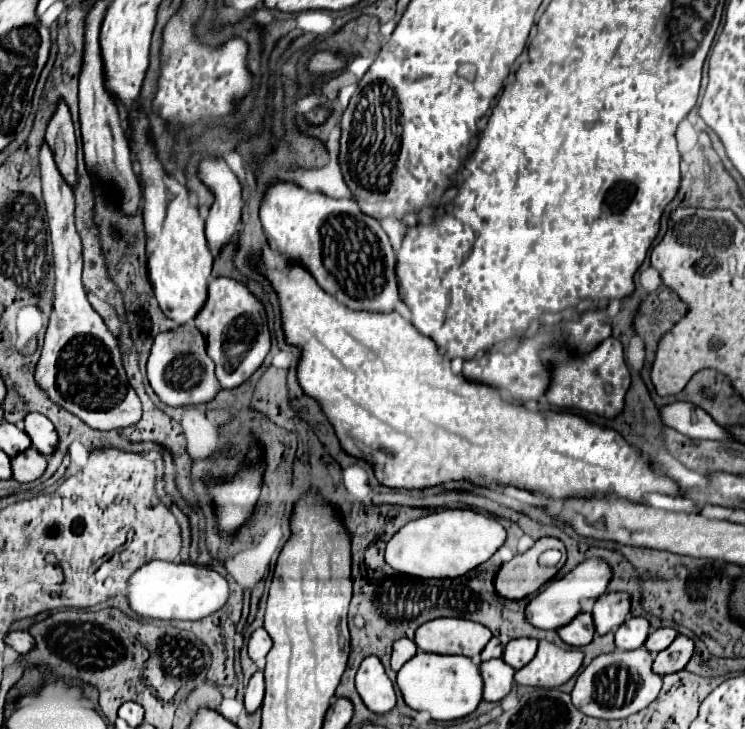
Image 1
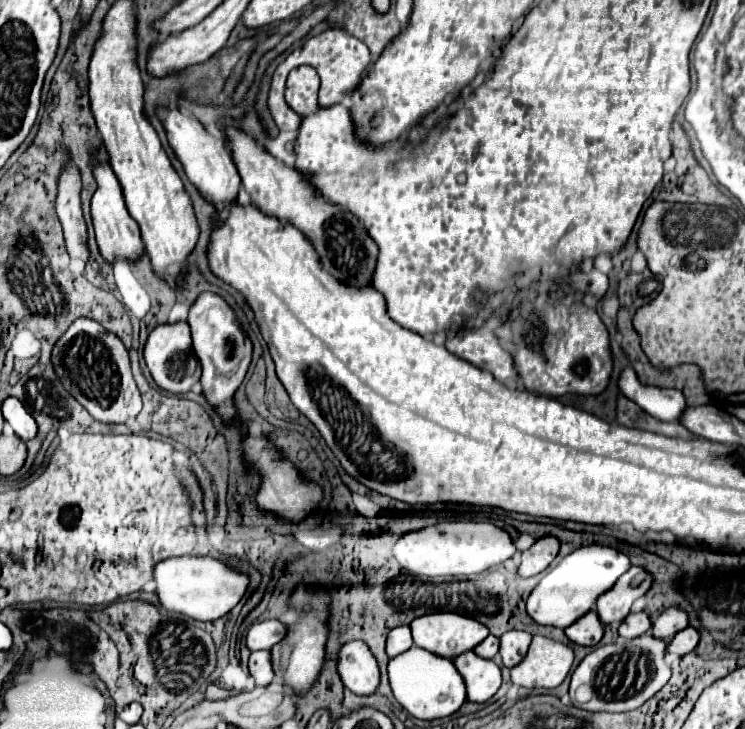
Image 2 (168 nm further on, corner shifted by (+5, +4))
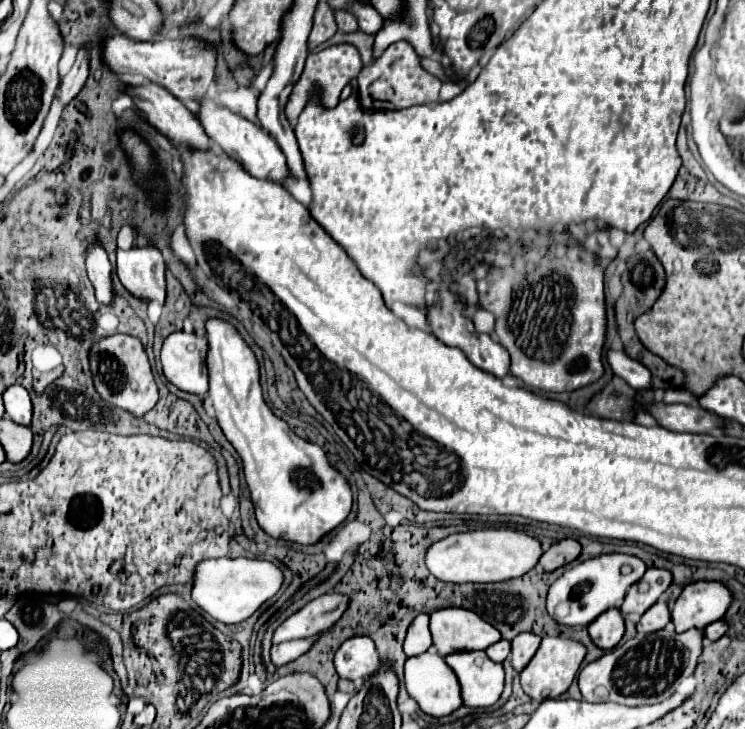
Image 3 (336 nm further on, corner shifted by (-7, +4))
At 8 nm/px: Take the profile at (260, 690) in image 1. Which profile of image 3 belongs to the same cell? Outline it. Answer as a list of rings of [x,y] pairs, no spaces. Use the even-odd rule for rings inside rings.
[[[318,634],[316,636],[308,636],[308,638],[300,638],[300,640],[288,640],[288,642],[280,642],[272,646],[272,662],[276,666],[284,666],[296,658],[300,658],[302,654],[306,654],[316,642],[318,642]]]

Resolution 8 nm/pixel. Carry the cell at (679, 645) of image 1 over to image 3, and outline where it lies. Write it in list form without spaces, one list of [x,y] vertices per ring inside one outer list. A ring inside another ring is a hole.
[[[720,620],[720,622],[712,622],[710,626],[706,626],[704,634],[706,634],[708,640],[718,640],[718,638],[722,638],[726,634],[726,630],[728,630],[728,622]]]

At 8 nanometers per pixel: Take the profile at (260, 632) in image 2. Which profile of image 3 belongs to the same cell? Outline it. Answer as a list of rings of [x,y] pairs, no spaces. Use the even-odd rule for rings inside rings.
[[[334,592],[324,594],[308,602],[302,610],[298,610],[284,624],[280,624],[274,632],[272,642],[280,644],[286,640],[314,636],[318,632],[324,632],[340,620],[348,604],[350,604],[350,598],[346,594],[334,594]]]

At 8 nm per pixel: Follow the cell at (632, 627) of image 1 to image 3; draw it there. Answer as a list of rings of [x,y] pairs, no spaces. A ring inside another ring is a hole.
[[[658,600],[638,622],[638,632],[650,634],[656,630],[662,630],[670,622],[670,610],[664,600]]]

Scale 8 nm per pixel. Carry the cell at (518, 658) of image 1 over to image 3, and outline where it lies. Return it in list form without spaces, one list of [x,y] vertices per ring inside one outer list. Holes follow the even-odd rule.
[[[518,634],[512,640],[512,652],[510,652],[510,662],[516,672],[522,672],[522,668],[532,660],[540,646],[540,636],[536,634]]]

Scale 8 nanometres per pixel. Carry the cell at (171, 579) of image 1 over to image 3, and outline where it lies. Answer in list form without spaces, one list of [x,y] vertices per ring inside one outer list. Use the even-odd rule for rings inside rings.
[[[214,558],[198,564],[192,588],[192,600],[212,618],[224,624],[238,624],[250,618],[266,600],[270,600],[284,582],[282,570],[268,560],[250,558]]]

